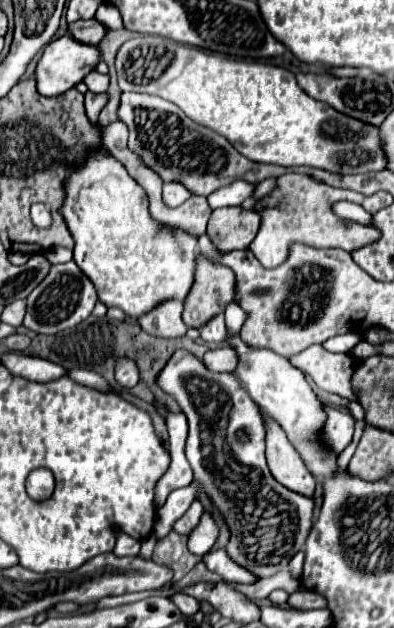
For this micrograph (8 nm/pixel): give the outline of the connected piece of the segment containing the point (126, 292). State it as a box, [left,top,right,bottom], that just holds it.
[59,150,199,320]

